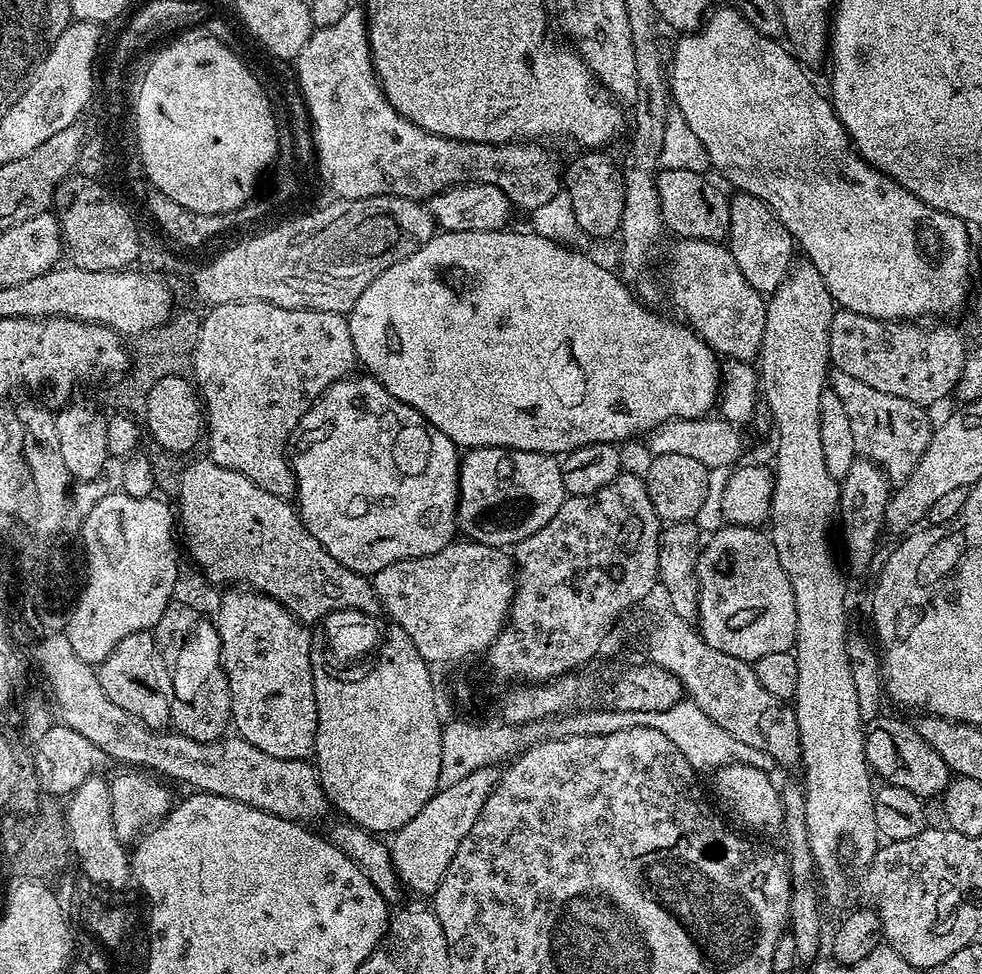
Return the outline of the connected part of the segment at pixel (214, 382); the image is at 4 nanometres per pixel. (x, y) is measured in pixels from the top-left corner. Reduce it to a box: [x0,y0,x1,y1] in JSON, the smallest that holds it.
[190,300,358,498]

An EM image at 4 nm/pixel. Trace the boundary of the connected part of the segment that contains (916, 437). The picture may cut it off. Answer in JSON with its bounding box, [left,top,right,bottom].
[828,369,932,483]

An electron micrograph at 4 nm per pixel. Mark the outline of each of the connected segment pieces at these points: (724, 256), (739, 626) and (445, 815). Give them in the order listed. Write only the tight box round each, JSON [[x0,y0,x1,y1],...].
[[668,239,766,362],[698,525,796,662],[391,766,501,898]]

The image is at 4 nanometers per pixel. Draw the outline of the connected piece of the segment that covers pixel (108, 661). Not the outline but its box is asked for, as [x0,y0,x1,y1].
[98,631,170,730]

